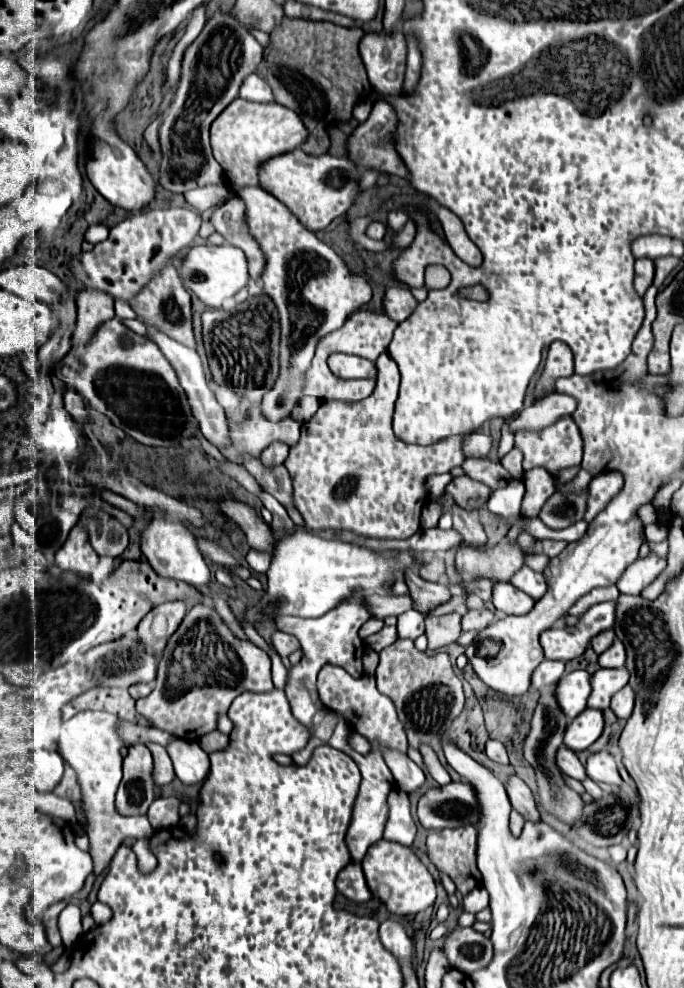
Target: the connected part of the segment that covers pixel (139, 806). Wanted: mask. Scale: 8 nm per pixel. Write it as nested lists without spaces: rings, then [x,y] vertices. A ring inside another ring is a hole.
[[[134,744],[124,758],[124,778],[116,794],[116,810],[122,816],[140,816],[148,812],[152,800],[152,754],[144,744]]]

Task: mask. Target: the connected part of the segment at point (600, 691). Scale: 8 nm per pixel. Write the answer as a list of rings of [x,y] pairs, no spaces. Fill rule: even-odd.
[[[600,668],[590,676],[590,698],[588,698],[588,706],[590,708],[598,708],[598,710],[606,710],[610,706],[610,698],[614,692],[622,690],[628,684],[628,670],[626,668]]]

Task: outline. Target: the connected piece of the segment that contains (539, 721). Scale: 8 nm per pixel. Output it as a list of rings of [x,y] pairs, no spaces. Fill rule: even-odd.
[[[550,686],[540,694],[540,702],[538,702],[534,718],[532,718],[532,728],[530,728],[530,732],[526,736],[526,742],[524,742],[524,758],[536,770],[538,796],[540,796],[540,804],[544,806],[544,810],[558,816],[566,824],[570,824],[570,822],[574,822],[574,818],[578,818],[582,814],[584,802],[574,790],[570,790],[564,784],[564,776],[562,776],[562,772],[558,770],[558,766],[554,762],[554,754],[556,754],[558,746],[562,746],[566,726],[568,726],[568,718],[564,718],[562,710],[558,710],[558,702],[554,698],[554,686]]]

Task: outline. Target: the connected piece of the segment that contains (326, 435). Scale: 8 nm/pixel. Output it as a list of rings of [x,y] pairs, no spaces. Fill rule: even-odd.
[[[384,352],[376,360],[378,378],[374,392],[362,402],[324,402],[310,422],[302,424],[302,436],[298,446],[290,448],[290,454],[284,462],[292,480],[294,480],[294,504],[304,518],[304,526],[310,530],[352,530],[370,538],[396,538],[406,540],[420,530],[420,512],[426,504],[424,480],[430,474],[450,472],[454,466],[460,466],[464,456],[460,450],[458,436],[444,438],[432,446],[414,446],[404,444],[392,432],[392,414],[394,402],[398,398],[400,374],[396,362]]]

